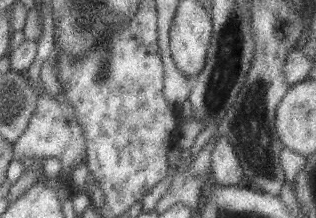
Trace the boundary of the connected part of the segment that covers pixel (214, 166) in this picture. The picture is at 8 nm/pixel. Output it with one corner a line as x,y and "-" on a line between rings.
220,136
214,143
208,170
211,182
220,186
236,186
244,177
236,153
225,137

